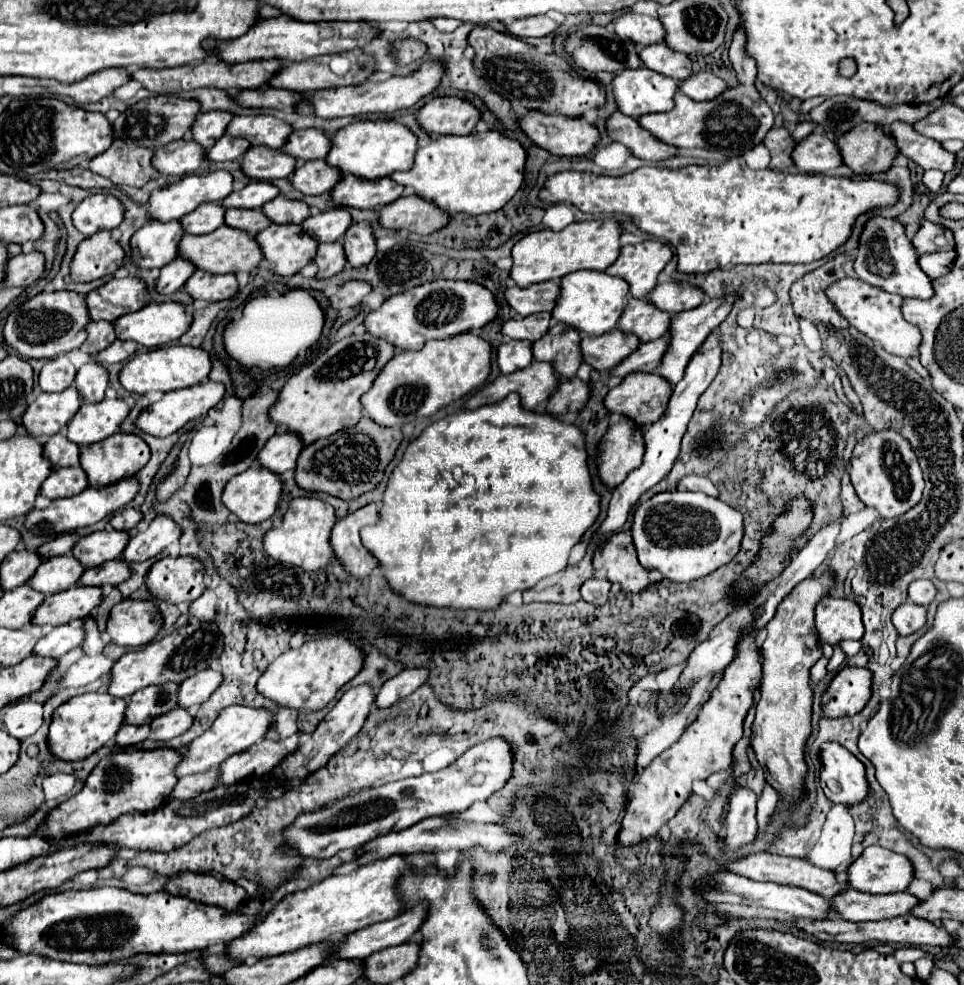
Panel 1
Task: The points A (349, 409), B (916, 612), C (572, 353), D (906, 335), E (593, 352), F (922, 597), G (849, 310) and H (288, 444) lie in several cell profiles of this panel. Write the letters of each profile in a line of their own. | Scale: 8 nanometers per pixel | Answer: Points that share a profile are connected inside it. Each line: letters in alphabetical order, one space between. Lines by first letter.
A
B
C
D G
E
F
H

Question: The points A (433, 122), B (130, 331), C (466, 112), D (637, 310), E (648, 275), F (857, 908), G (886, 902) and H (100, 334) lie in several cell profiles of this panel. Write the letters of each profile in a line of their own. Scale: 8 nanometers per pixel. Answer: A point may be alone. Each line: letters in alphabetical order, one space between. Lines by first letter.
A C
B
D
E
F G
H

